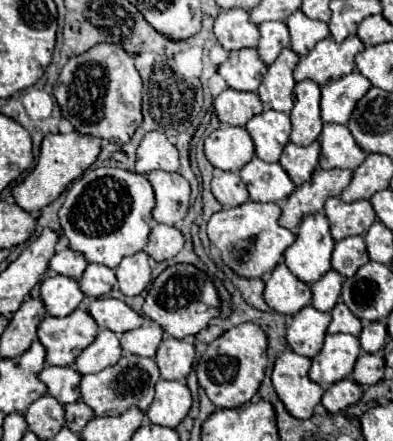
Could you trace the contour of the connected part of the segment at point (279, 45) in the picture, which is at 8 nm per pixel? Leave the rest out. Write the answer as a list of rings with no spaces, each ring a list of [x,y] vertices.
[[[262,22],[258,54],[266,64],[272,64],[282,48],[290,46],[290,32],[284,22]]]

